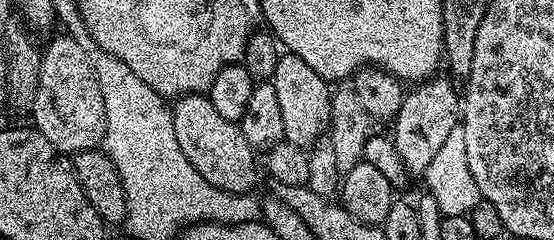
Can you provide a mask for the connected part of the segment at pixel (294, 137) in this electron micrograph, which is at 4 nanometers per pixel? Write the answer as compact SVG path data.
M281 53L278 60L278 68L274 68L272 77L274 89L278 95L278 105L282 112L282 128L284 129L284 141L311 148L321 141L329 133L330 108L332 107L333 91L329 83L324 81L306 60L302 60L297 54Z

